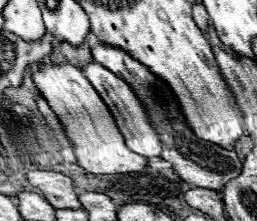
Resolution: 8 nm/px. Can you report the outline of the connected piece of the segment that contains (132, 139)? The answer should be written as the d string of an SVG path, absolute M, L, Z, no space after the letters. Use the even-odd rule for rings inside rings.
M89 61L89 63L83 67L83 73L85 73L85 77L89 79L89 83L95 87L95 91L101 95L101 99L103 99L105 105L109 107L111 115L115 117L115 123L117 123L121 135L125 137L127 147L129 147L133 153L139 153L139 155L143 155L143 157L161 155L159 137L157 137L157 133L151 129L151 125L149 125L149 121L147 121L147 115L143 113L143 107L139 105L139 109L137 109L137 107L133 109L133 105L135 105L135 93L133 93L123 81L119 81L119 77L115 77L109 69L103 69L103 65L95 65L95 61ZM127 97L133 97L133 101L127 99Z

